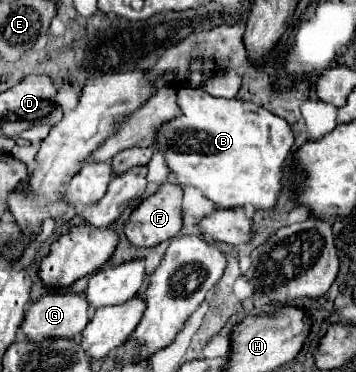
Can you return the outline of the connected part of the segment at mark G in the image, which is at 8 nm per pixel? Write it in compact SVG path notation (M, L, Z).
M44 294L26 310L22 334L34 342L54 336L80 340L78 336L88 324L88 310L84 294Z

